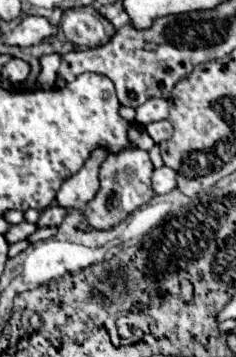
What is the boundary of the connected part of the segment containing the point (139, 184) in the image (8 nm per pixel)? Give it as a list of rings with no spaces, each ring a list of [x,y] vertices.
[[[128,147],[118,153],[110,153],[108,159],[100,167],[100,189],[94,199],[86,205],[84,215],[88,223],[96,229],[112,229],[116,223],[124,221],[134,209],[148,203],[154,197],[150,175],[152,175],[152,161],[146,151],[136,147]]]

